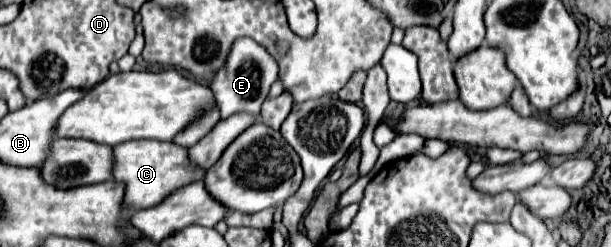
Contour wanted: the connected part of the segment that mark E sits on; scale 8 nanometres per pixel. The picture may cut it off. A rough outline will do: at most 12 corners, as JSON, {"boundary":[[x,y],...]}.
{"boundary":[[252,38],[234,40],[214,74],[220,116],[258,114],[278,62]]}

